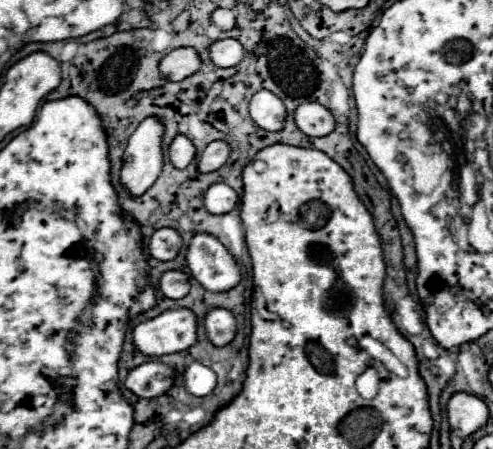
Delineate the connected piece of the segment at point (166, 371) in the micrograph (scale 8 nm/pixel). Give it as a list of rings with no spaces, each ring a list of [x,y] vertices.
[[[150,360],[130,370],[124,386],[138,398],[156,398],[164,394],[172,386],[172,382],[174,382],[174,372],[166,364]]]

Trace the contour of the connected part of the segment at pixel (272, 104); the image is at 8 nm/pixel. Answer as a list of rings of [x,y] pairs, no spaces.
[[[260,90],[250,100],[250,118],[264,130],[282,130],[286,108],[270,90]]]

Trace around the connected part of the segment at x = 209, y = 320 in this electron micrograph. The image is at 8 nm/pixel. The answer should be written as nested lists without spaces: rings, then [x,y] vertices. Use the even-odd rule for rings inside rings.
[[[212,308],[204,316],[204,328],[214,346],[226,346],[236,334],[234,314],[224,308]]]

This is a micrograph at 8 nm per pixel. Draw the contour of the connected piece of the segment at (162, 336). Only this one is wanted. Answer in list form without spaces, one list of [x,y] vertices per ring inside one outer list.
[[[188,308],[166,310],[156,318],[140,322],[132,338],[136,350],[144,356],[182,352],[196,342],[196,316]]]

